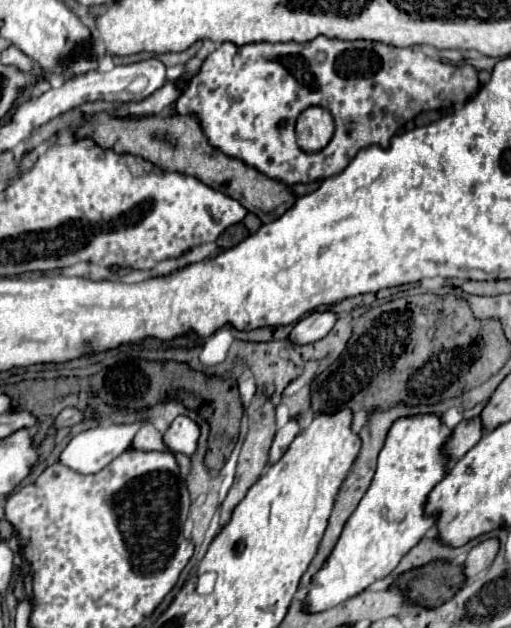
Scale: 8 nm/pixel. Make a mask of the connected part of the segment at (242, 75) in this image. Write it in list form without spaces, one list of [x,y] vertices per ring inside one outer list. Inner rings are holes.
[[[320,35],[308,43],[250,43],[244,47],[222,43],[202,63],[200,71],[192,77],[188,89],[176,101],[174,109],[182,115],[198,117],[204,133],[208,135],[208,141],[226,155],[256,167],[260,173],[272,179],[294,185],[326,179],[344,171],[360,149],[374,143],[388,147],[394,133],[422,111],[446,105],[464,105],[476,89],[478,71],[472,65],[448,65],[434,61],[418,45],[392,47],[386,43],[342,41]],[[320,49],[328,55],[328,59],[324,63],[314,63],[314,55]],[[312,105],[328,109],[336,123],[332,141],[322,151],[318,151],[318,155],[302,151],[294,133],[298,115]]]

